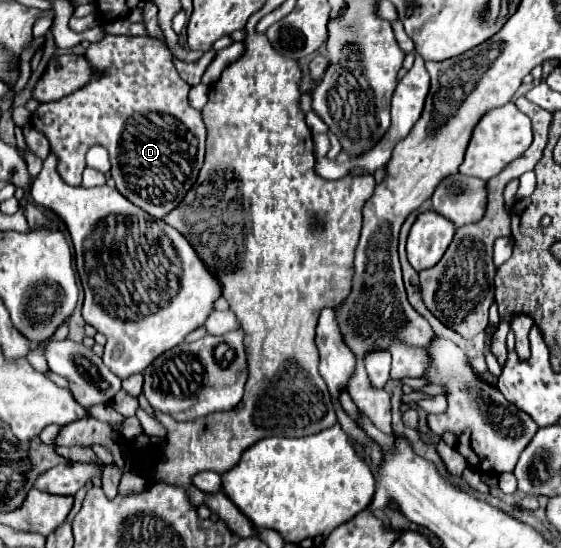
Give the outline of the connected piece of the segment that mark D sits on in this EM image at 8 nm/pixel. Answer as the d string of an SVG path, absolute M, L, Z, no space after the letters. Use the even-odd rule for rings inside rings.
M107 34L100 42L90 44L86 58L96 68L90 84L58 102L40 104L30 122L48 138L50 150L58 156L58 172L66 184L81 185L82 173L86 167L86 152L94 144L100 144L110 150L112 178L116 182L116 188L148 214L164 218L184 200L186 192L194 186L204 162L206 126L202 120L202 112L194 110L188 102L190 86L178 76L172 62L172 52L160 38ZM148 112L172 116L134 116Z

